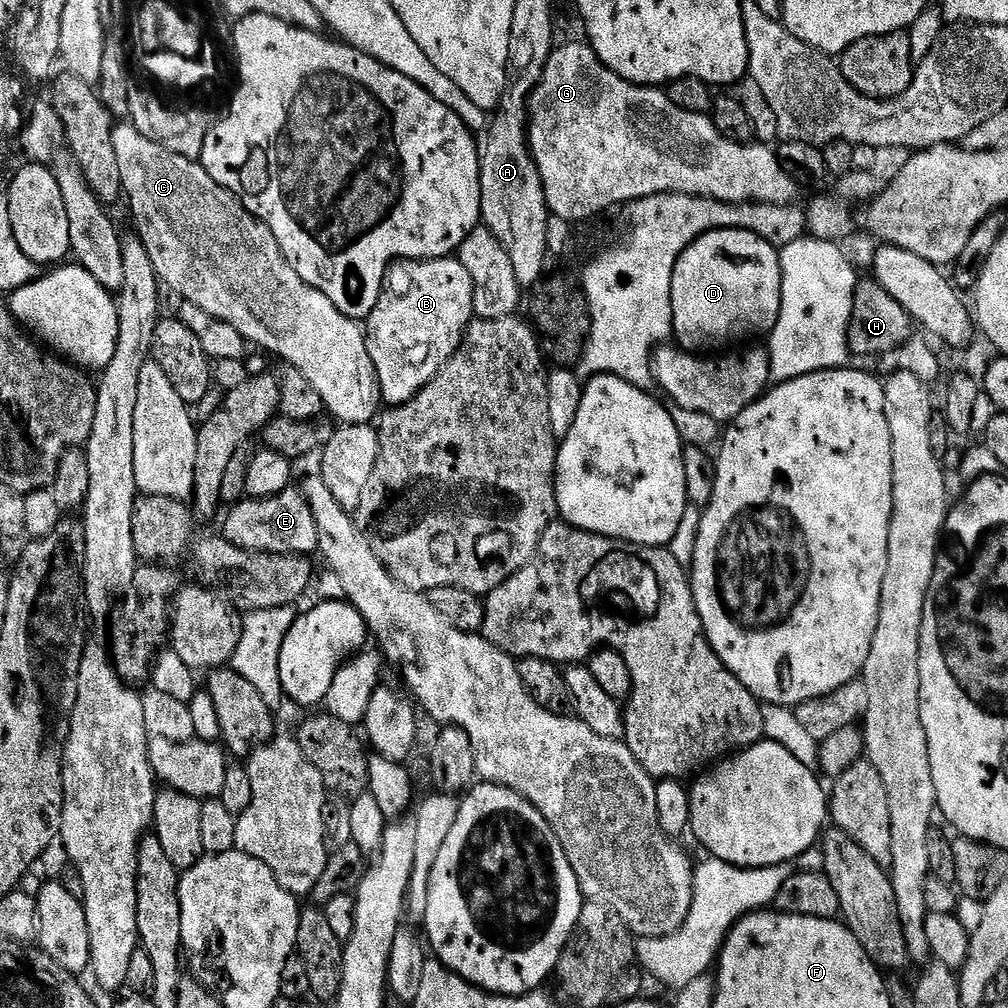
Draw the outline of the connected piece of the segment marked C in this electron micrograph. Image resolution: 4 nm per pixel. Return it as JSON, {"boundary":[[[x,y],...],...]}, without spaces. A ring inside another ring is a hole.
{"boundary":[[[131,122],[117,123],[112,133],[124,196],[136,219],[135,231],[154,262],[161,285],[173,288],[181,301],[189,300],[214,318],[232,324],[249,345],[257,344],[257,349],[273,357],[281,356],[288,368],[299,370],[306,382],[318,390],[327,415],[337,416],[341,425],[372,424],[381,415],[382,401],[365,329],[342,314],[326,294],[302,279],[298,270],[290,266],[286,254],[282,254],[282,246],[278,246],[271,230],[250,214],[234,193],[218,186],[200,163],[158,146]]]}

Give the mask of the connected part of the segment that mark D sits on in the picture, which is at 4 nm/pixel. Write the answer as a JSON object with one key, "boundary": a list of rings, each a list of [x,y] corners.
{"boundary":[[[739,226],[713,228],[699,236],[685,250],[674,266],[670,286],[672,299],[672,334],[675,343],[686,352],[704,354],[709,350],[724,350],[735,340],[756,336],[759,332],[771,333],[778,322],[782,306],[782,266],[777,248],[758,234]]]}

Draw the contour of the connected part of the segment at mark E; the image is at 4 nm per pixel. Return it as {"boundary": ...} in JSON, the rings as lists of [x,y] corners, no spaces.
{"boundary":[[[289,486],[277,496],[264,500],[245,498],[227,509],[222,535],[234,546],[251,552],[282,552],[285,554],[312,554],[319,549],[318,526],[303,491]]]}

